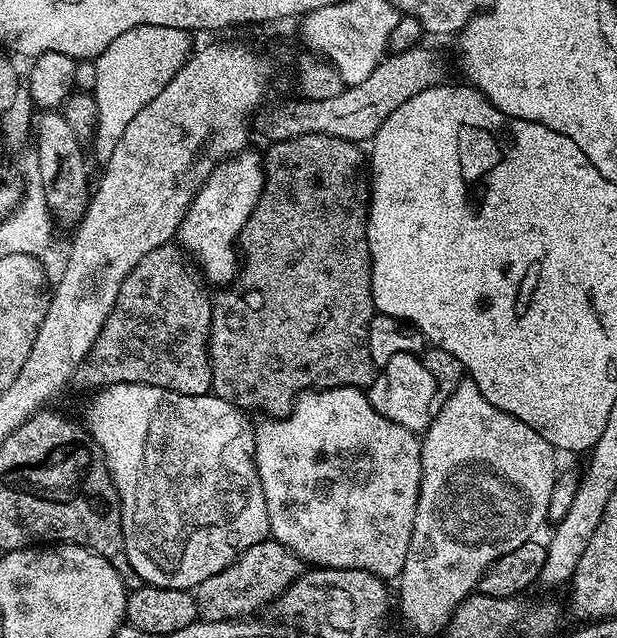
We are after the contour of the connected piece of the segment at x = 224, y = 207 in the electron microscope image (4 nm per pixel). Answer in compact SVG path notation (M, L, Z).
M251 152L236 153L234 157L219 162L208 175L207 182L197 191L179 224L178 244L192 258L195 256L199 260L202 280L208 286L230 286L241 264L237 242L257 199L261 199L264 183L263 157Z

